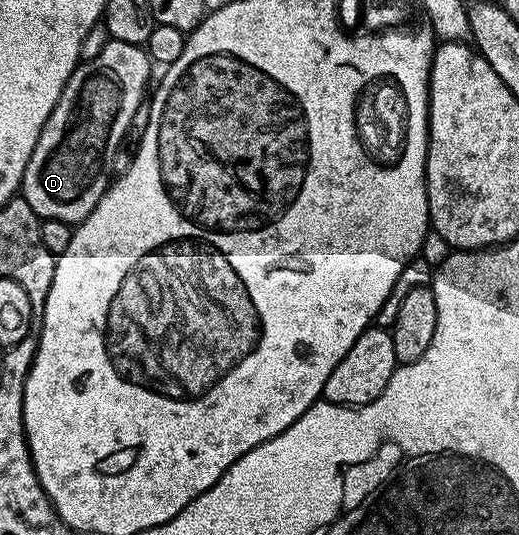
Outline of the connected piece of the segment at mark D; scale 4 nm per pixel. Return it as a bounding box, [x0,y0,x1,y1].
[21,40,153,227]

